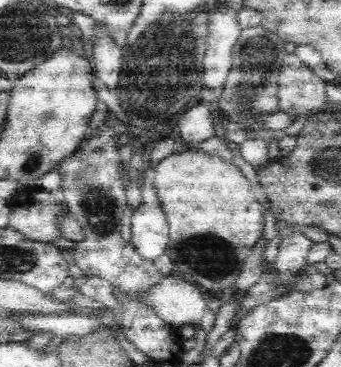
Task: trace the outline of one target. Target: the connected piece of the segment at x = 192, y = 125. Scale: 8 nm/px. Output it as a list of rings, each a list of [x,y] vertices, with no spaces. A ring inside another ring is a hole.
[[[198,103],[198,105],[194,105],[194,107],[180,113],[176,118],[176,122],[178,129],[180,129],[180,136],[186,142],[202,141],[215,135],[210,108],[204,103]]]

